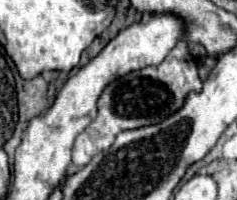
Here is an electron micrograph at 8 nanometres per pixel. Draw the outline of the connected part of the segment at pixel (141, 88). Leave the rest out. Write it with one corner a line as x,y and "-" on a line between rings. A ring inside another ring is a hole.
179,41
175,49
163,59
163,63
155,67
145,67
139,71
131,71
105,87
97,101
97,117
95,121
75,139
73,145
73,167
85,167
97,153
109,149
115,141
117,133
125,129
137,129
143,125
153,125
163,121
167,115
181,109
185,95
189,91
199,91
201,79
197,75
197,61
187,49
187,41

